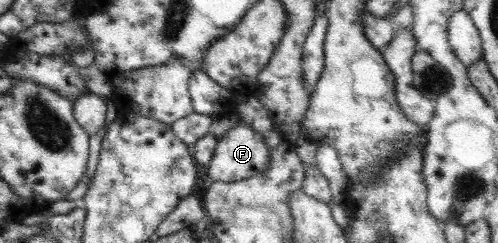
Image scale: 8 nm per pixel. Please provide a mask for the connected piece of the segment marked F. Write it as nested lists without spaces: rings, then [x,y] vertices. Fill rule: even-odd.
[[[245,122],[239,123],[218,138],[212,159],[207,165],[207,175],[210,181],[233,182],[262,173],[270,165],[270,149],[264,142],[262,133],[252,130]]]

